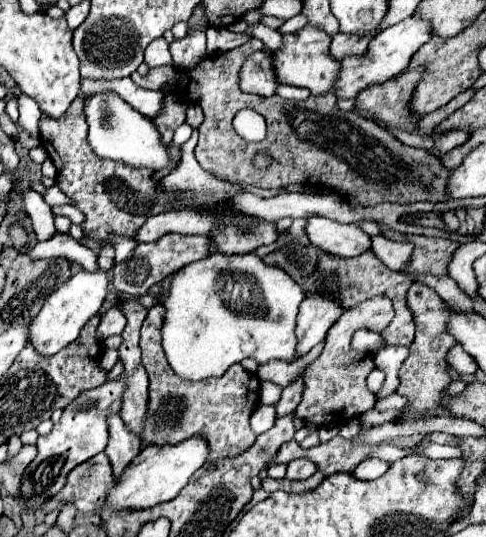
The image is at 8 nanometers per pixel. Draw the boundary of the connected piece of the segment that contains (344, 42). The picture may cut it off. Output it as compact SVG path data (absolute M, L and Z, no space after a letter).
M341 32L331 40L329 46L329 54L339 62L347 56L363 56L363 52L367 52L367 38L345 36Z

